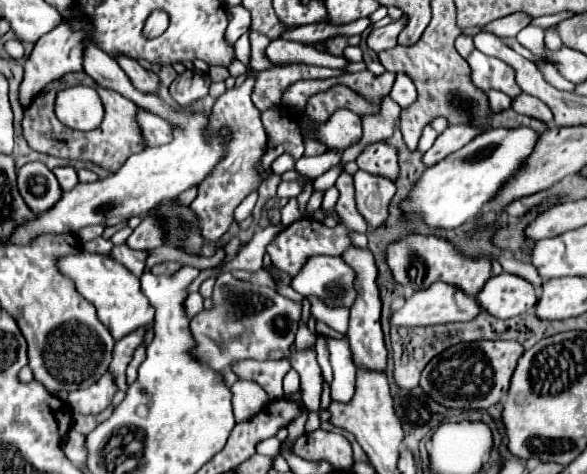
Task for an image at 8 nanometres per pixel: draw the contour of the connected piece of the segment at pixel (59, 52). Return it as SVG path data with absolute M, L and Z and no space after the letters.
M62 22L58 28L54 28L52 32L48 32L46 36L42 36L36 42L30 58L24 64L24 80L22 80L20 90L18 90L18 100L20 100L22 108L32 104L32 98L36 98L36 94L40 94L40 90L44 86L48 86L50 82L62 78L64 74L82 70L84 40L86 40L86 34L74 32L74 30L70 30L70 26L64 26L64 22Z

